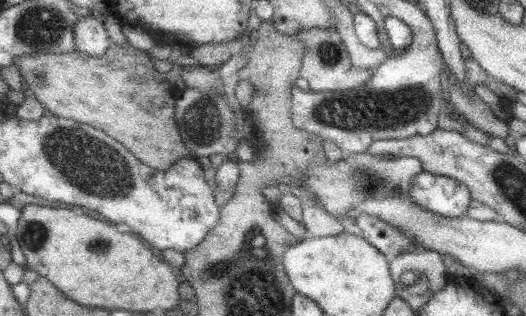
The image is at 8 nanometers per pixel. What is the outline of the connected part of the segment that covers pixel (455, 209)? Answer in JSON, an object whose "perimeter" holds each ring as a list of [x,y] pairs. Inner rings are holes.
{"perimeter":[[[425,170],[412,177],[411,183],[412,200],[419,204],[421,209],[448,218],[467,215],[472,197],[464,183]]]}

